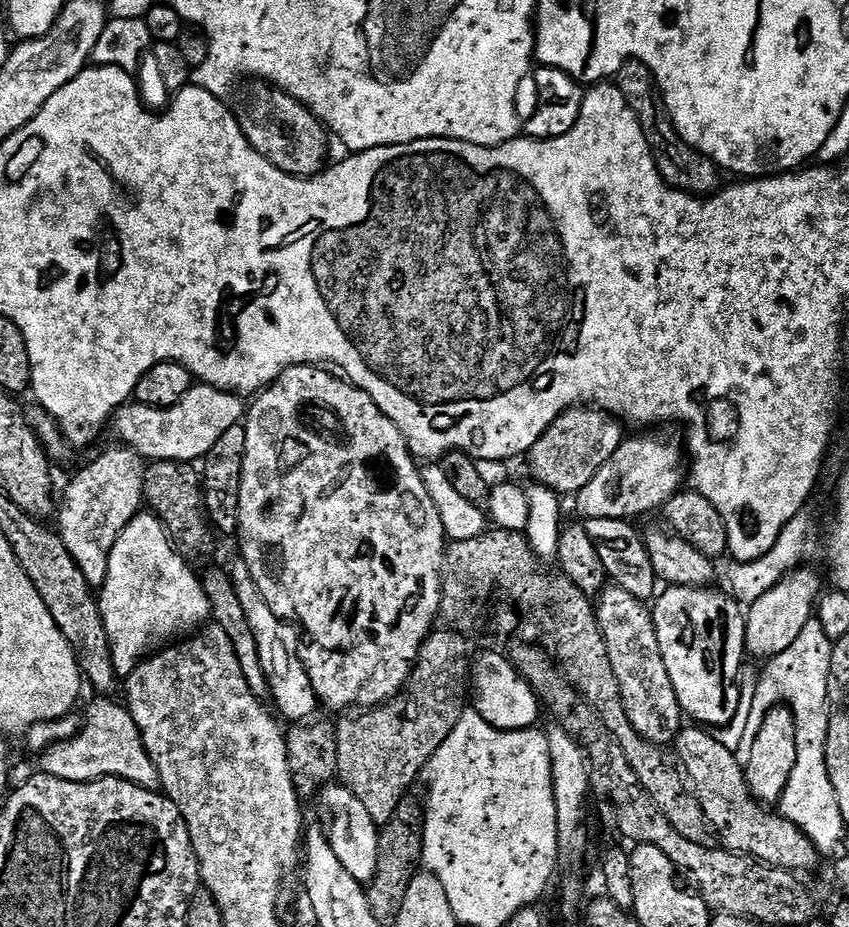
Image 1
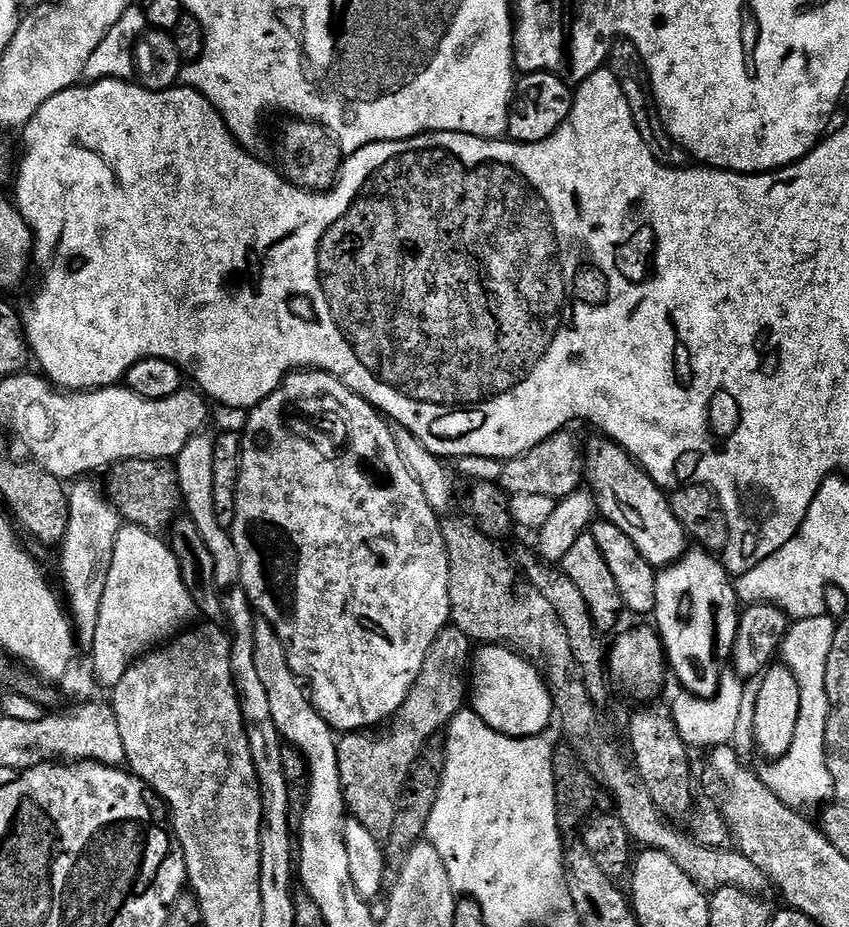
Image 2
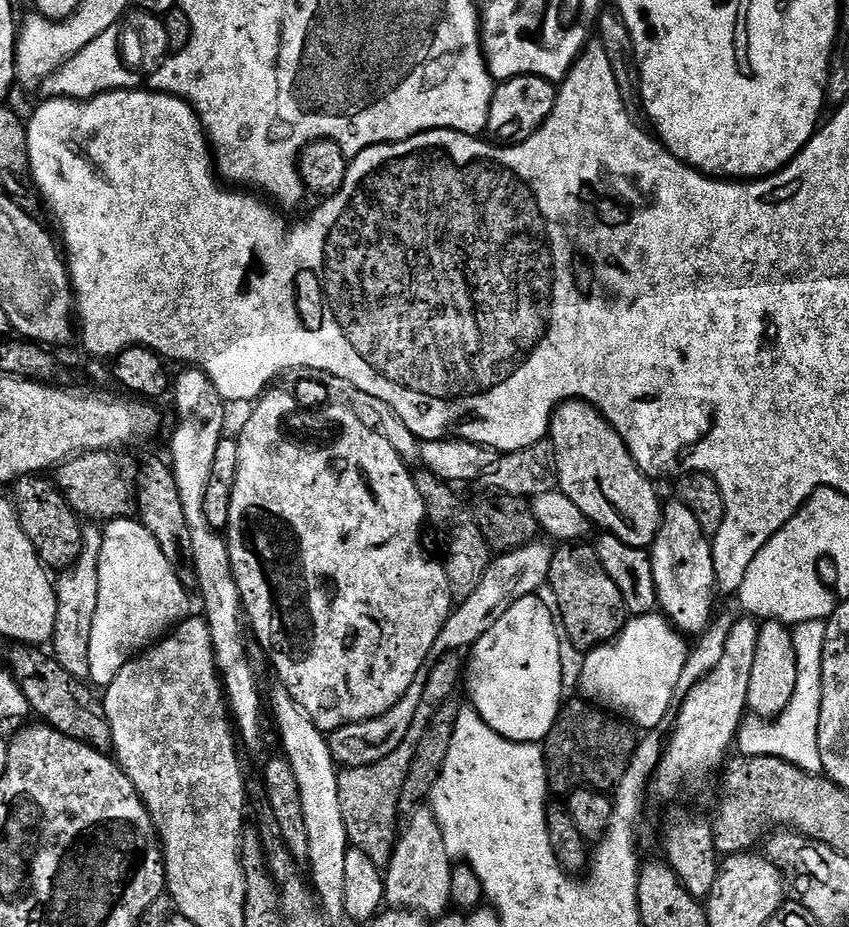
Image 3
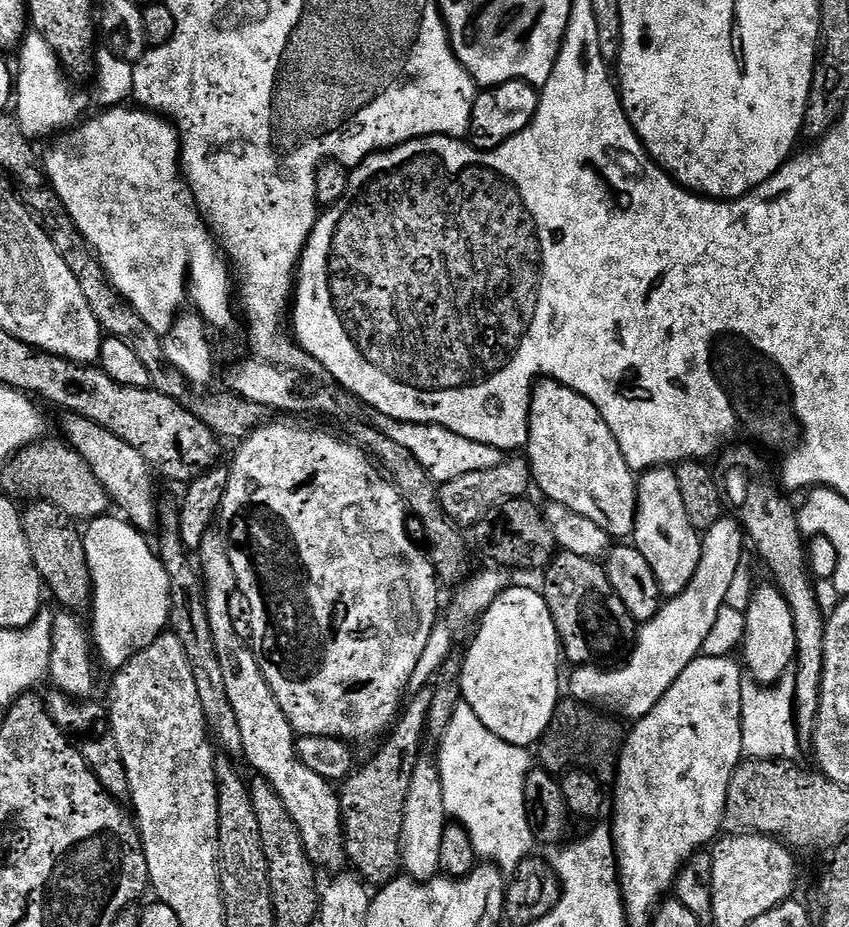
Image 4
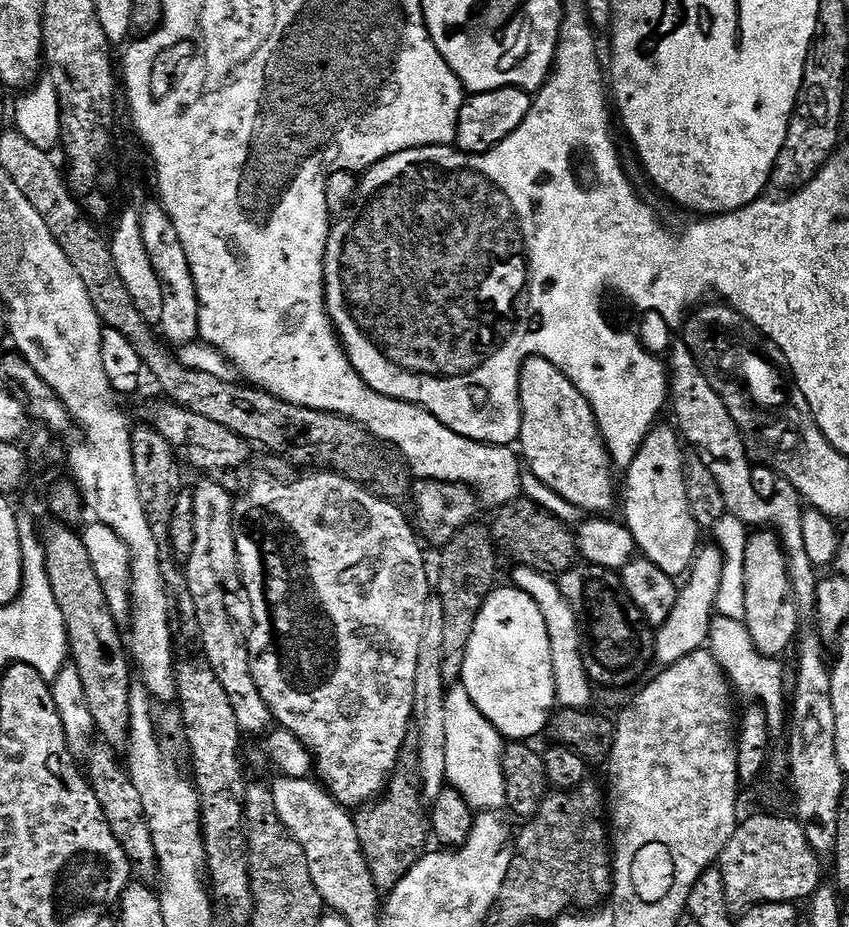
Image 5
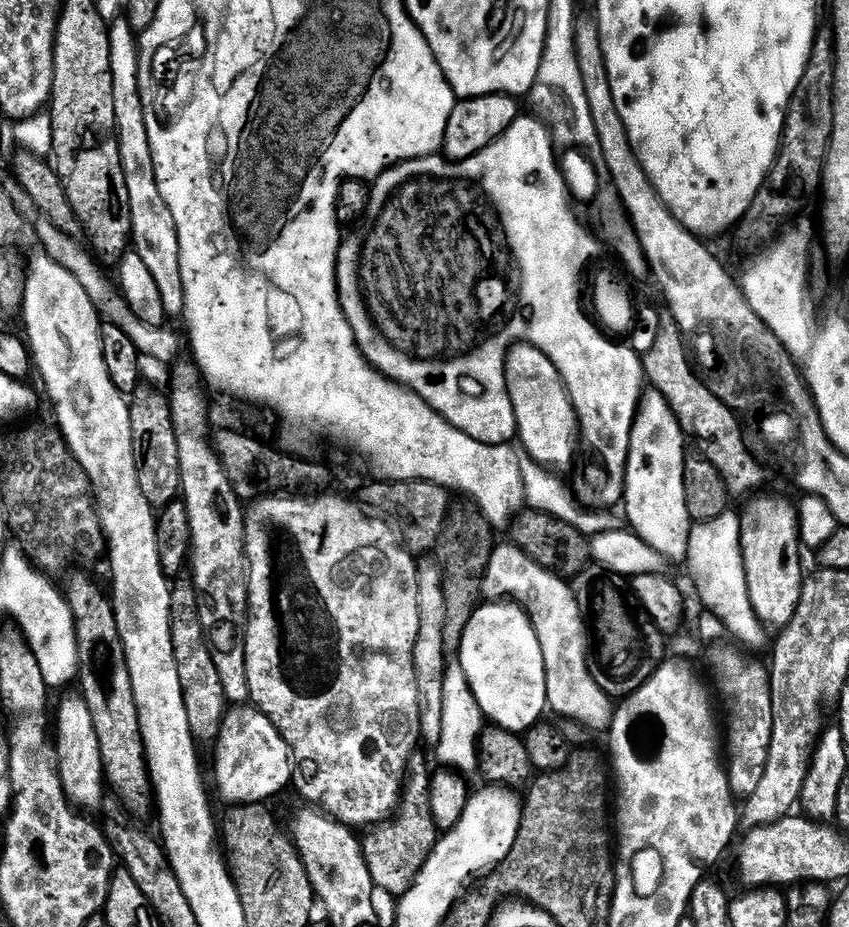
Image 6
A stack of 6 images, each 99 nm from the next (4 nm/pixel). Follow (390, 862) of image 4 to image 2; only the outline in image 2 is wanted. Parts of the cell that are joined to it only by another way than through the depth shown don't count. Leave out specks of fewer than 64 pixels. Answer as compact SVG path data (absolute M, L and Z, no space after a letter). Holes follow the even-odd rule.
M447 627L440 631L438 638L434 638L434 642L430 646L430 650L426 650L426 658L422 662L422 670L418 670L418 678L414 682L414 686L410 690L410 694L406 698L406 702L402 705L399 710L397 710L395 716L391 717L388 729L385 730L381 736L372 736L376 734L369 734L367 731L361 730L358 732L350 732L339 737L336 749L338 750L338 778L340 779L340 785L342 786L342 794L344 795L344 806L347 812L347 815L351 819L356 820L370 831L377 838L383 837L389 830L390 826L394 826L394 806L396 805L396 799L398 794L402 790L402 782L406 778L408 773L408 768L414 762L414 758L418 758L418 754L424 749L425 744L429 740L433 739L437 735L436 732L439 730L447 729L450 721L458 715L466 704L466 669L470 664L470 651L468 652L468 647L470 647L470 641L468 635L466 635L462 630L458 630L454 627Z

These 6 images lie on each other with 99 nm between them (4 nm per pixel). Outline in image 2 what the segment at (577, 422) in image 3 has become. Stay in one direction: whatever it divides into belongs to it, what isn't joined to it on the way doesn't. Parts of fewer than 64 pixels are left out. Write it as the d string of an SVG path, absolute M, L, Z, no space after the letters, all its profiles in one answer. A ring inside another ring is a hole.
M607 438L599 439L586 444L586 455L583 457L583 475L596 501L597 513L618 526L622 534L628 535L638 554L642 554L652 568L667 568L684 555L690 537L684 533L678 518L674 518L674 510L668 505L665 489L655 484L620 445Z

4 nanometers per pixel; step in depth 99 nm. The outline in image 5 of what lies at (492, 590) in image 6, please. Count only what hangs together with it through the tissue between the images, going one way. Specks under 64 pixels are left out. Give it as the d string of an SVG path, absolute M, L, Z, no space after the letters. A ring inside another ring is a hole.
M517 567L511 583L520 588L542 610L542 618L546 618L546 630L550 634L550 654L552 655L552 669L554 670L554 686L556 687L556 702L560 708L587 709L592 700L594 685L588 679L584 665L584 653L580 650L580 627L576 621L574 610L564 601L564 595L559 583L553 577L544 576L529 568Z

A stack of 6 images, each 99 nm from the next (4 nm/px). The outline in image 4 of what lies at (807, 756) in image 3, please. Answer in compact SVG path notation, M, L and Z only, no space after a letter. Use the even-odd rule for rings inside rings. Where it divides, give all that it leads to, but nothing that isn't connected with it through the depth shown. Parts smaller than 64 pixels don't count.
M788 671L782 674L777 684L765 686L751 678L742 682L742 742L745 757L754 760L796 760L800 752L801 733L796 726L796 674Z

